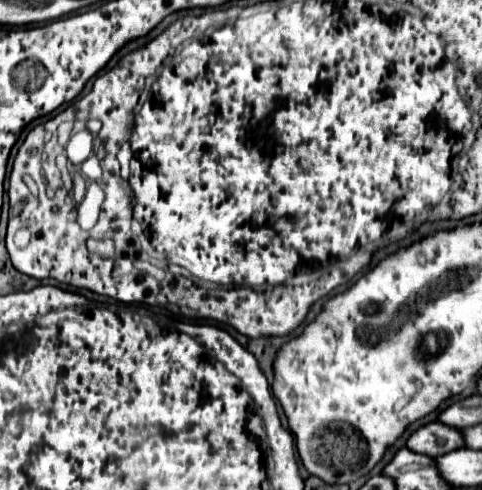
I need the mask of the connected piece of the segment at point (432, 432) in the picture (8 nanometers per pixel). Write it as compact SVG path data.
M429 422L423 424L421 428L417 428L411 438L407 440L407 448L417 452L417 454L425 454L425 456L441 456L445 452L451 452L455 448L463 446L463 438L461 432L457 428L445 426L441 422Z

